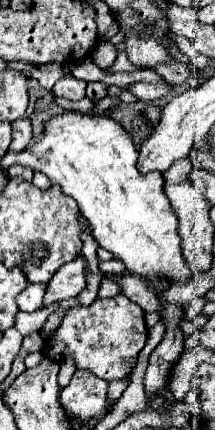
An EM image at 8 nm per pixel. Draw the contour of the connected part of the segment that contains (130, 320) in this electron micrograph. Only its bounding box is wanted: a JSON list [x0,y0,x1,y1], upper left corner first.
[43,293,147,380]

